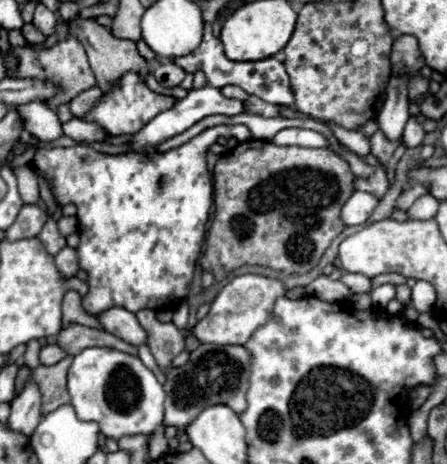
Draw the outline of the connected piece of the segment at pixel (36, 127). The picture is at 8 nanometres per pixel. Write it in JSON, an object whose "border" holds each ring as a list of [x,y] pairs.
{"border":[[[28,102],[24,106],[18,106],[18,112],[24,120],[24,128],[40,142],[54,142],[64,136],[56,112],[48,108],[46,102]]]}

